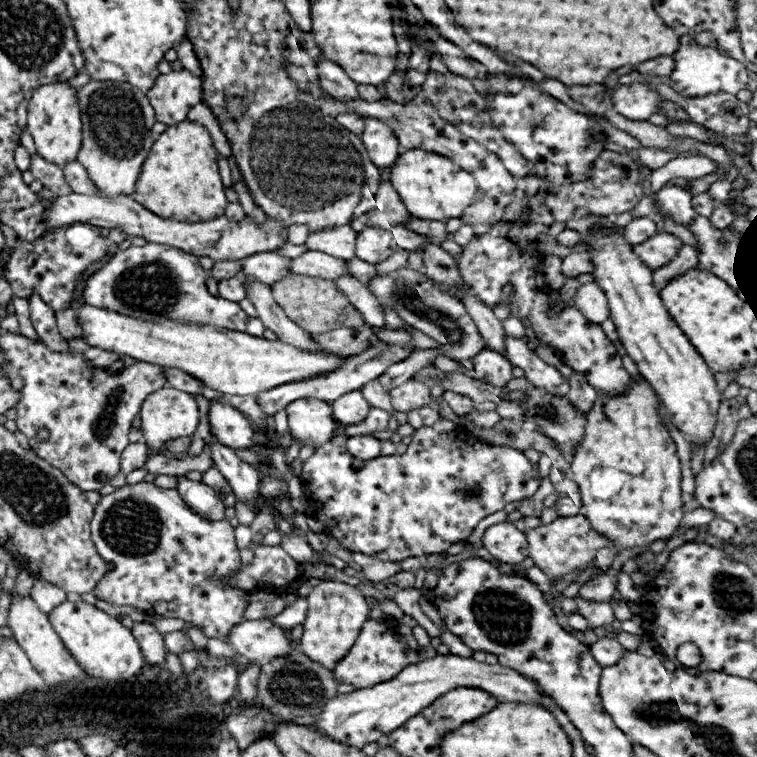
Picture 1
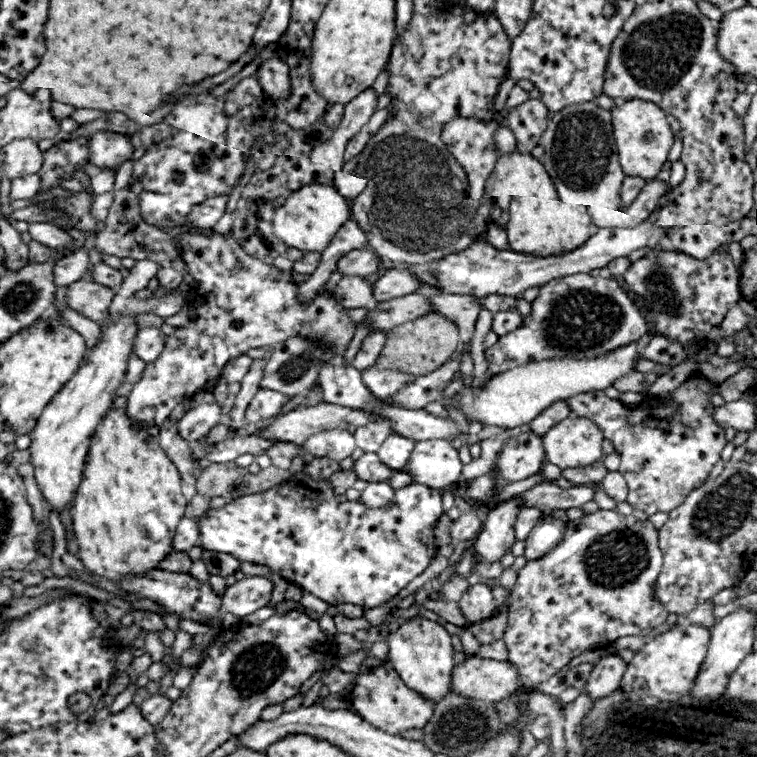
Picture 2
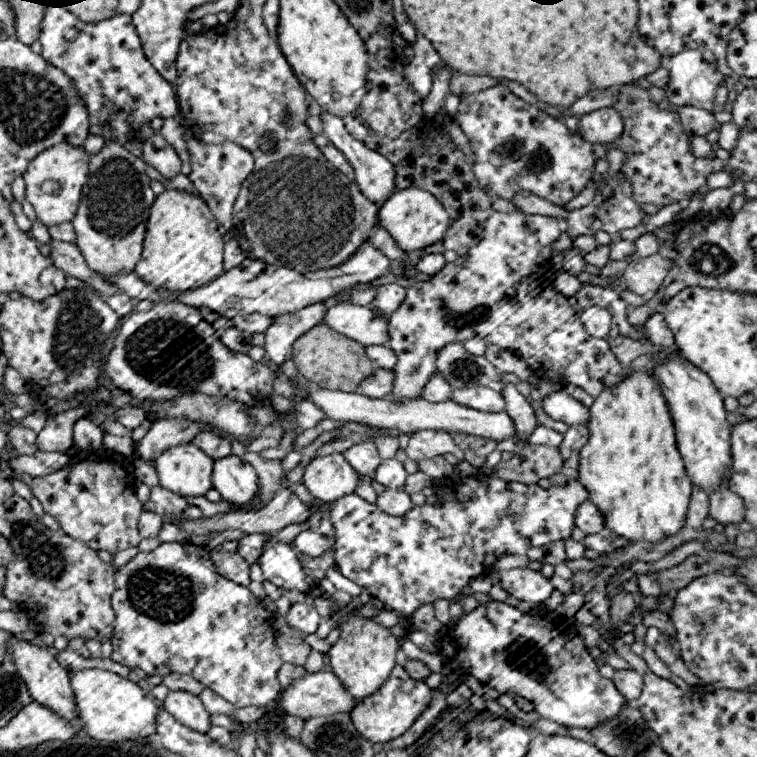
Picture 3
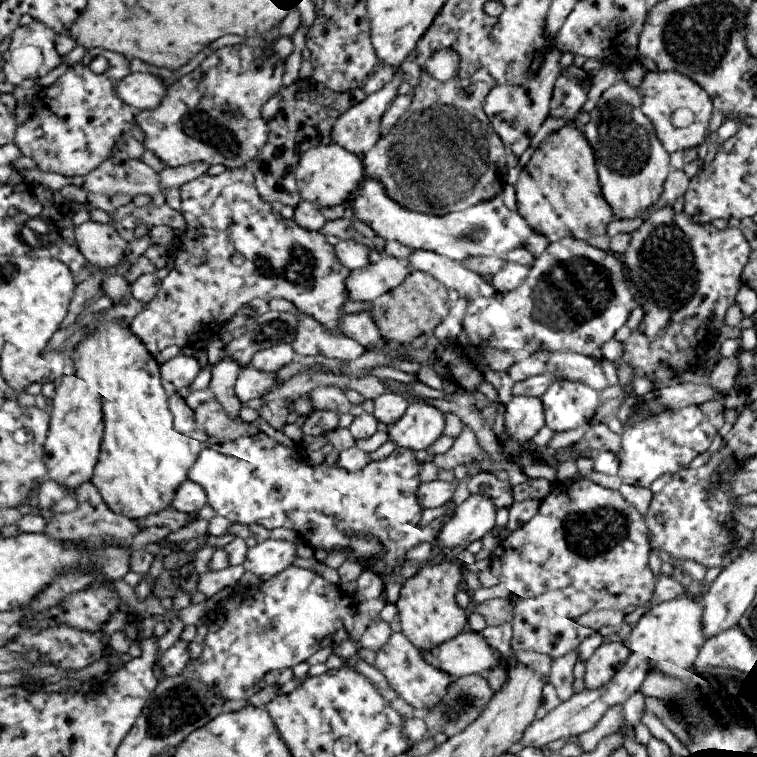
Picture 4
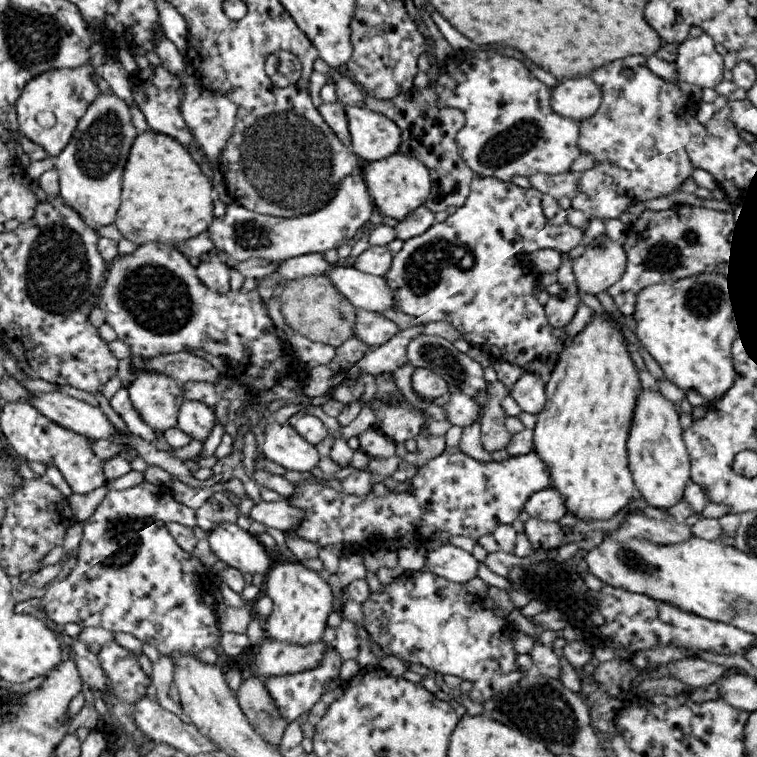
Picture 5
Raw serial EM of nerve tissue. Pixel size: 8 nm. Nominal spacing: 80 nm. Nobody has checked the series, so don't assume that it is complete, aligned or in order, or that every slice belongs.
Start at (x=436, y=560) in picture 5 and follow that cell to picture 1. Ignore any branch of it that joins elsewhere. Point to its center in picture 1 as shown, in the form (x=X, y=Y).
(x=506, y=543)

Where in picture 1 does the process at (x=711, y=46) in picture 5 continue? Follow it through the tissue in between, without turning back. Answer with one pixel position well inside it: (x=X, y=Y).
(x=700, y=70)

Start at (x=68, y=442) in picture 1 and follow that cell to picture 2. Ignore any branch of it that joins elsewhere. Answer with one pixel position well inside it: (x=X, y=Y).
(x=666, y=448)

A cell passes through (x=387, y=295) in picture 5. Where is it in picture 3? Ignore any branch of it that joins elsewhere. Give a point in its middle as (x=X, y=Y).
(x=357, y=321)

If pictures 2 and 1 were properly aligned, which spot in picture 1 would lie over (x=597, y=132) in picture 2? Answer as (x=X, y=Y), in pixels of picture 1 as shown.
(x=99, y=110)

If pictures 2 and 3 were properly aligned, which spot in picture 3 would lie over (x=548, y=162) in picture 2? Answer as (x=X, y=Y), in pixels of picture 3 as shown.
(x=149, y=201)

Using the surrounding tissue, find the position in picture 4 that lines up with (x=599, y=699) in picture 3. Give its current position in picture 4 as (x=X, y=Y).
(x=197, y=677)

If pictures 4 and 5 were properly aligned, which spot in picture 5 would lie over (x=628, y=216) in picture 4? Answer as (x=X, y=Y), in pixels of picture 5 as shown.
(x=98, y=219)

